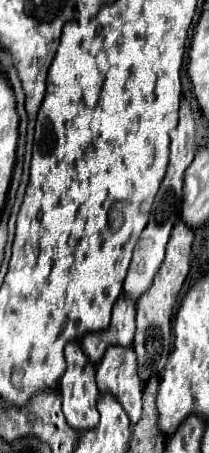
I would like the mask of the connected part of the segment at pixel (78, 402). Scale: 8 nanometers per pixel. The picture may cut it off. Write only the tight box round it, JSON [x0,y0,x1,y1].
[59,343,99,431]

